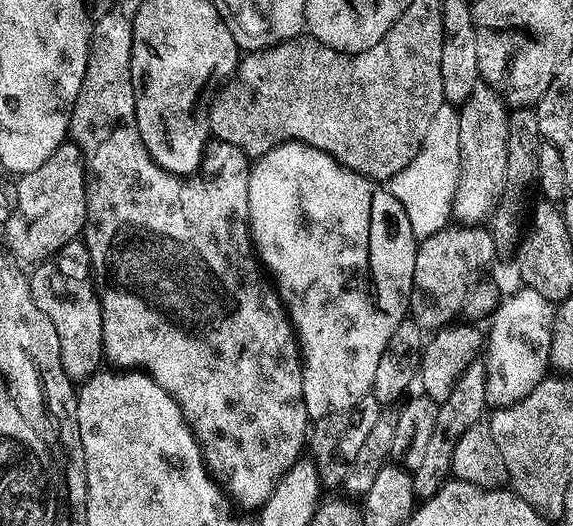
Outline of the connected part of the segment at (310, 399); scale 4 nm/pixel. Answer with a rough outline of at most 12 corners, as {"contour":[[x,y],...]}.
{"contour":[[303,143],[248,174],[248,228],[312,419],[359,401],[418,241],[391,192]]}

